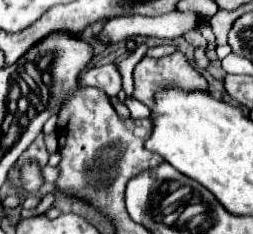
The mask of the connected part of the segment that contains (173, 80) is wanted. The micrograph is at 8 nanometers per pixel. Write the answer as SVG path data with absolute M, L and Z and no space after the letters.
M174 52L166 58L160 58L160 60L144 56L134 68L134 98L140 100L142 104L146 104L148 108L154 108L156 94L162 88L188 88L188 90L208 92L208 82L196 68L190 66L190 62L186 60L186 56L182 52Z

